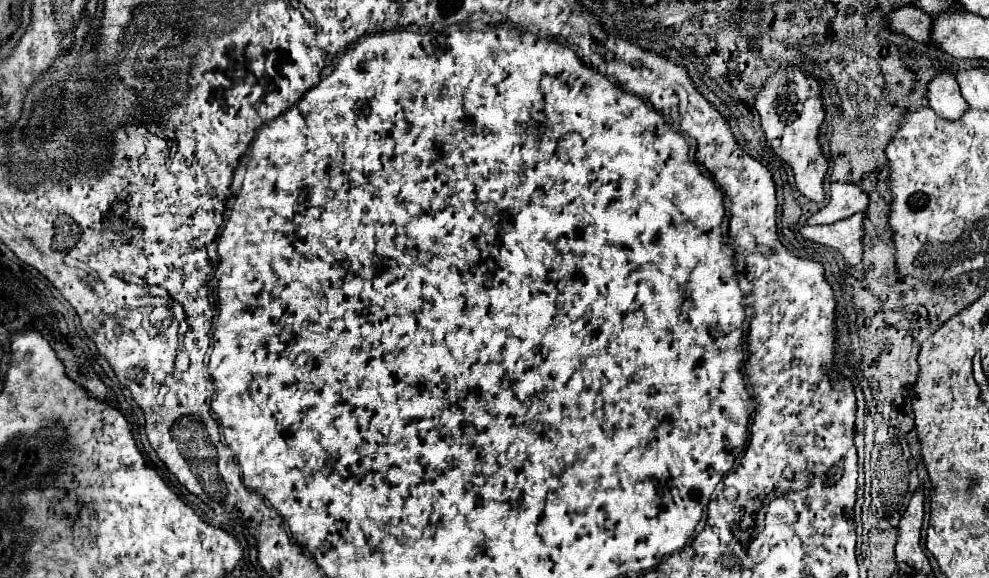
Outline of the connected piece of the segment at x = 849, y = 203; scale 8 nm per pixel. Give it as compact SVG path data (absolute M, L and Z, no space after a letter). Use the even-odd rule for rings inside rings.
M831 184L829 202L819 208L807 220L807 224L833 224L859 210L865 210L865 204L869 204L869 200L865 192L861 192L861 188L857 188L855 184Z

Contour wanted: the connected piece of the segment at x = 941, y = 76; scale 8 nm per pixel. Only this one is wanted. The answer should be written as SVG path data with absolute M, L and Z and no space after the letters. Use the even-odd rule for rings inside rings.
M939 72L927 86L927 98L929 106L947 120L957 120L969 106L963 100L957 82L951 74Z

